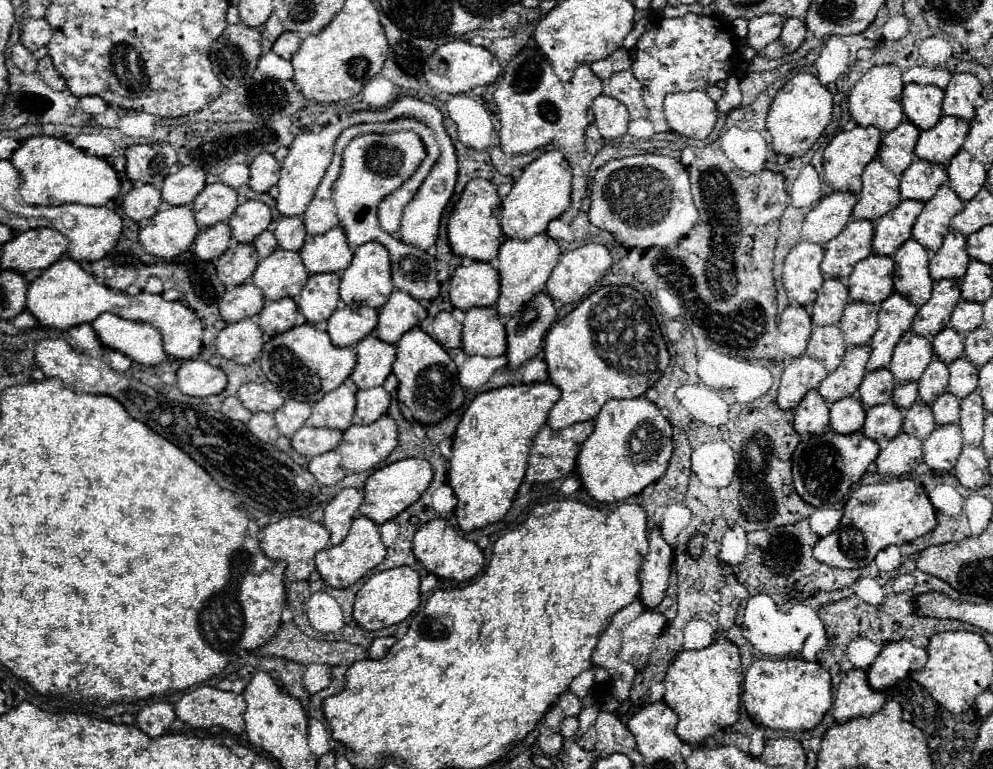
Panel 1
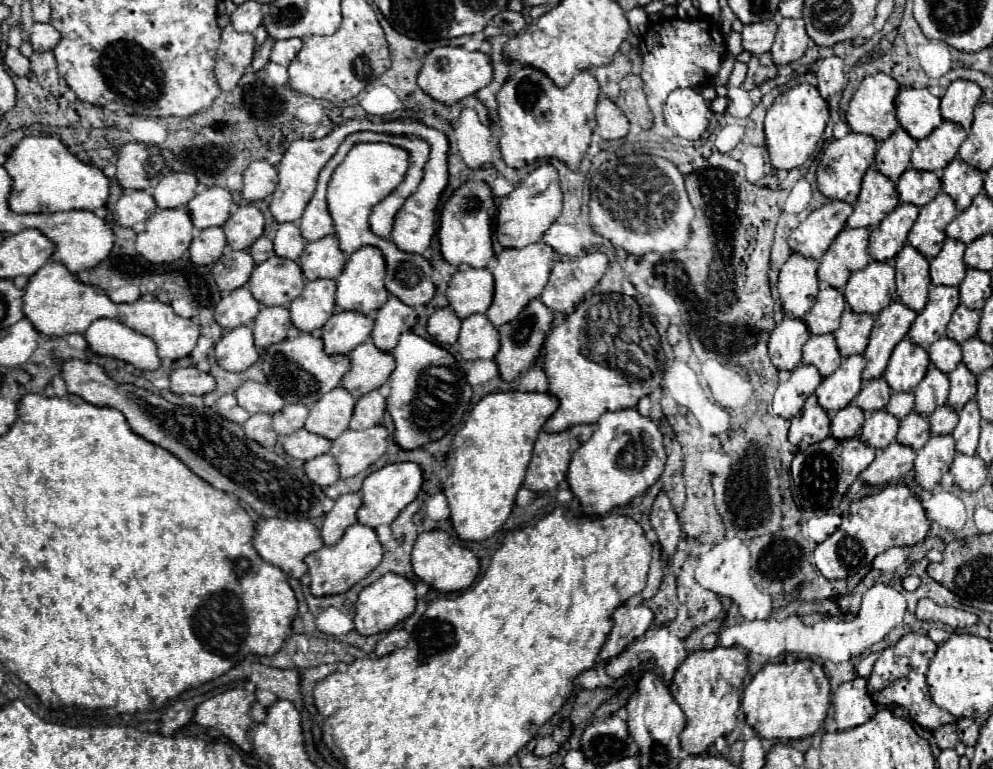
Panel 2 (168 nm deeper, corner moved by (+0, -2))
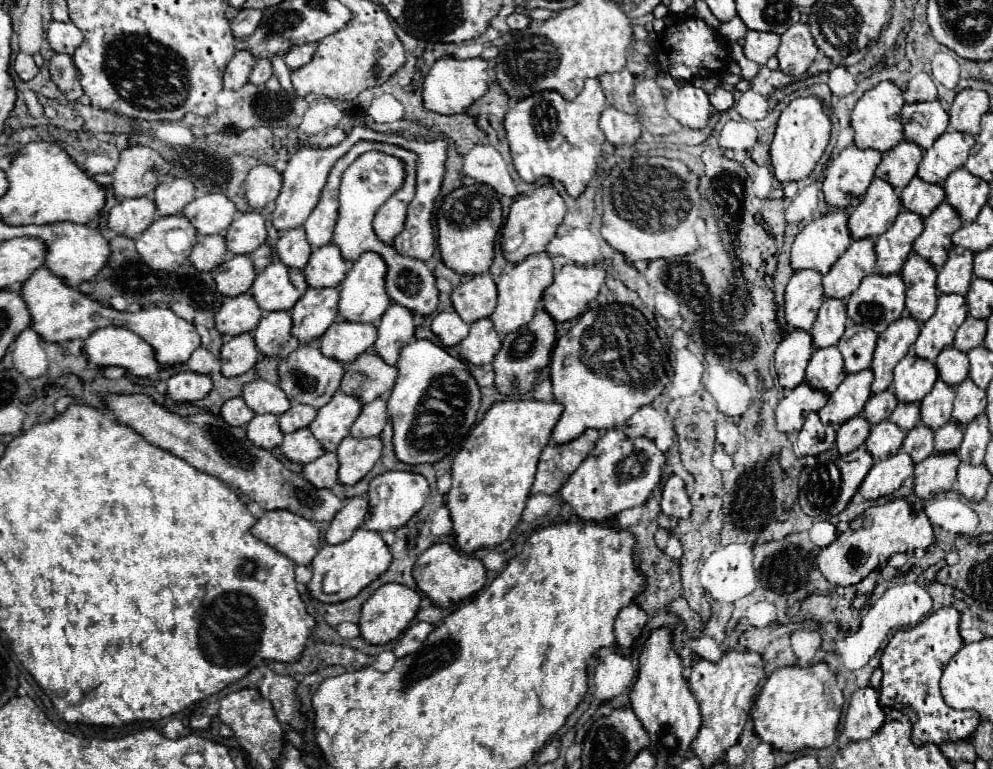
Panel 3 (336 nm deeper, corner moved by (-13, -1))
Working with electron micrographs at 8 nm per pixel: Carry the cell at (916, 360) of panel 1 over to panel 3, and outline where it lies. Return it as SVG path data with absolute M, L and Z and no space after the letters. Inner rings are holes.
M908 353L894 367L894 395L900 399L900 403L922 401L930 393L936 379L936 367L930 361L920 359L914 353Z

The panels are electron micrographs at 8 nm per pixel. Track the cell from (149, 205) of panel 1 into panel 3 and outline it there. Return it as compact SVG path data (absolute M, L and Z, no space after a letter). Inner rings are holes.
M148 197L122 199L108 213L108 227L122 237L136 239L156 217L156 205Z

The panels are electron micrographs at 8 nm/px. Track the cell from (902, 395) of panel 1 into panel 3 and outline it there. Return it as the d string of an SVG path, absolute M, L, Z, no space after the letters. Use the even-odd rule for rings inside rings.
M898 403L892 411L890 421L898 425L902 431L910 431L920 423L920 403Z

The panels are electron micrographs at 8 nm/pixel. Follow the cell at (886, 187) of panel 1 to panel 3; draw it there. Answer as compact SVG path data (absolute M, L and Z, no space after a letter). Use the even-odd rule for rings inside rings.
M874 177L864 195L864 201L848 217L852 239L874 239L882 235L886 229L890 229L900 209L902 203L896 191L884 179Z

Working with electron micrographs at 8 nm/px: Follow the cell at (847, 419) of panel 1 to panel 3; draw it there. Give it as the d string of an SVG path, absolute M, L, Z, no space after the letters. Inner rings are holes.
M862 415L848 419L844 425L840 425L836 433L838 453L852 453L866 441L868 433L870 433L870 423Z

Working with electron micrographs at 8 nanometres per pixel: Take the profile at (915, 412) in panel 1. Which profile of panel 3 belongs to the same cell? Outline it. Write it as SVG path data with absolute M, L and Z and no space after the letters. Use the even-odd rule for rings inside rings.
M922 423L916 425L912 431L906 433L904 443L902 443L902 451L908 453L914 463L924 461L934 451L934 433Z

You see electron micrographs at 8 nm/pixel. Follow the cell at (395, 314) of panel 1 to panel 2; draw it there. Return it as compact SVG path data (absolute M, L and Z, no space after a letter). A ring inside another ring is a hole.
M389 296L389 300L377 310L375 328L371 332L375 346L385 352L391 352L397 346L399 336L405 330L411 330L415 322L417 312L411 306L405 306L399 298Z

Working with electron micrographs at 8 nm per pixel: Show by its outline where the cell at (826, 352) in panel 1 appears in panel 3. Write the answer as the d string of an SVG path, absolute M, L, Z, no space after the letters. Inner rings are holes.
M836 347L816 349L812 353L812 359L806 367L806 383L812 389L818 389L822 393L834 393L838 385L844 381L844 361Z

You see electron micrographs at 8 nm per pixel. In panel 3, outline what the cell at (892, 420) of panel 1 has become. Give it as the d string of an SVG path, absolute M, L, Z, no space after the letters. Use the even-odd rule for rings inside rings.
M882 421L878 425L872 425L866 439L866 449L874 457L874 461L882 461L900 451L904 435L906 433L892 421Z

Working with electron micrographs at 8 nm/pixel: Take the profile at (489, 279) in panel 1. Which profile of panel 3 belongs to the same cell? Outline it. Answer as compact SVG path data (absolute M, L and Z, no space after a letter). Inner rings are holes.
M490 273L466 277L454 291L452 291L452 305L456 313L472 325L478 319L490 317L496 309L496 283Z

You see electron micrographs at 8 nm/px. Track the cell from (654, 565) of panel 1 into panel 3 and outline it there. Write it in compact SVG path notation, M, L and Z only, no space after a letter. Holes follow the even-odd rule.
M670 475L664 481L664 489L662 489L662 501L660 501L662 513L666 513L668 517L688 517L692 511L688 493L684 489L684 481L678 475Z

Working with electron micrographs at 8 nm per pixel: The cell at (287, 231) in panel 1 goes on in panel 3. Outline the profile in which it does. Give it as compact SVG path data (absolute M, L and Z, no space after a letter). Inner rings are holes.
M302 227L284 231L274 249L278 253L278 259L292 269L302 269L310 259L310 243L306 241L306 233Z

